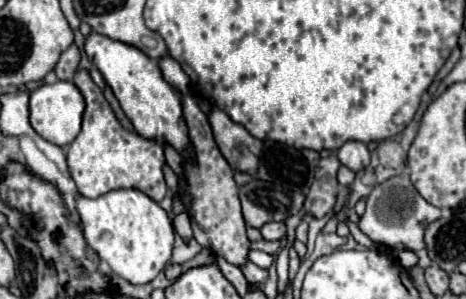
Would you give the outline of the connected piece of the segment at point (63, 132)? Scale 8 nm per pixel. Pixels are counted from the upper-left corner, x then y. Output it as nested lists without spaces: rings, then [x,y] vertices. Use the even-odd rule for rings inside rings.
[[[58,80],[54,84],[44,84],[30,92],[30,122],[32,122],[34,130],[44,140],[56,142],[58,146],[70,144],[78,136],[84,108],[86,108],[84,96],[78,90],[78,86],[70,80]]]

